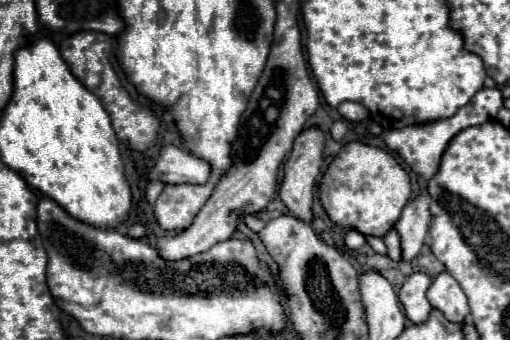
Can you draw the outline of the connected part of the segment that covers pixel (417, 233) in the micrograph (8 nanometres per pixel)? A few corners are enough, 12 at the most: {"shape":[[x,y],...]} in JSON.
{"shape":[[429,195],[409,201],[395,225],[401,261],[419,255],[431,213]]}

